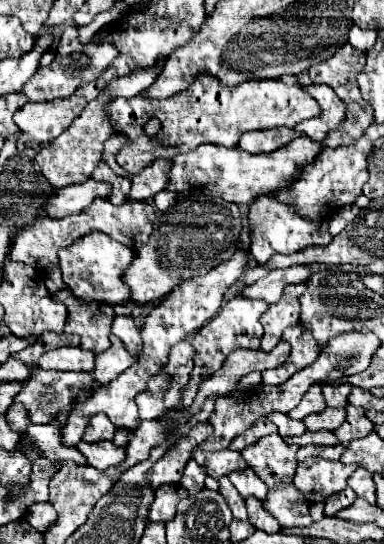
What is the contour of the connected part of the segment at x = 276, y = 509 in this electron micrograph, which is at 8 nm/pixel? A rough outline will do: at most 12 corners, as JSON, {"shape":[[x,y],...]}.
{"shape":[[293,483],[269,489],[263,507],[281,527],[313,523]]}

